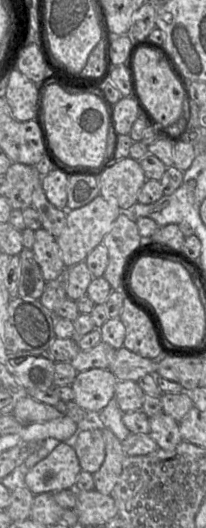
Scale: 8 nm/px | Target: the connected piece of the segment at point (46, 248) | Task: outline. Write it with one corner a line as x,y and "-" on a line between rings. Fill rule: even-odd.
40,228
35,231
35,241
31,249
46,282
58,278
66,266
62,260
56,237

